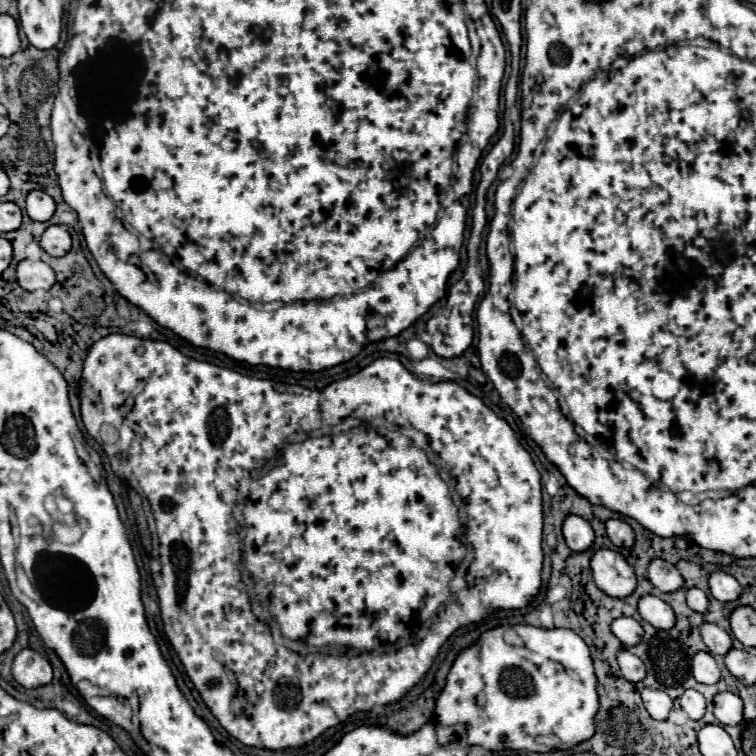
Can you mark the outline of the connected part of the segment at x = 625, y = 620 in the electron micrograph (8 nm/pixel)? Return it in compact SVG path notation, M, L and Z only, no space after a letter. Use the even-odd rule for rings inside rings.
M621 616L621 618L613 620L611 632L621 640L623 646L635 646L643 636L641 624L629 616Z

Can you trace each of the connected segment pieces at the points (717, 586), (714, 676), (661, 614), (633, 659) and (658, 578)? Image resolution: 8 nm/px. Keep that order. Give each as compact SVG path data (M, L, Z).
M715 570L709 576L709 590L711 590L713 598L717 598L719 602L731 602L731 600L735 600L737 594L741 594L741 584L727 572Z
M697 652L693 656L691 672L693 672L695 680L701 682L701 684L715 684L719 680L719 676L721 676L719 666L717 666L715 658L709 652Z
M651 594L639 600L639 614L643 620L647 620L651 626L659 630L669 630L675 624L675 612L671 610L671 606Z
M621 648L621 652L617 654L617 664L621 668L621 674L629 682L641 682L645 678L645 664L627 648Z
M655 558L649 562L647 576L649 576L649 582L655 588L659 588L661 592L675 592L683 586L683 578L681 578L679 570L661 558Z

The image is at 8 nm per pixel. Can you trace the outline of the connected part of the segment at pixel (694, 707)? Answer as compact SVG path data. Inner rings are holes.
M685 690L683 696L679 698L679 704L691 720L699 720L705 714L705 698L697 690Z

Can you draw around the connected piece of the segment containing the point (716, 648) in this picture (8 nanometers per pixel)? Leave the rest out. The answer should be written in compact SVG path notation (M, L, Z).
M705 622L705 624L701 624L699 632L701 632L701 638L711 654L725 656L727 650L731 648L731 636L725 630L721 630L717 624Z

